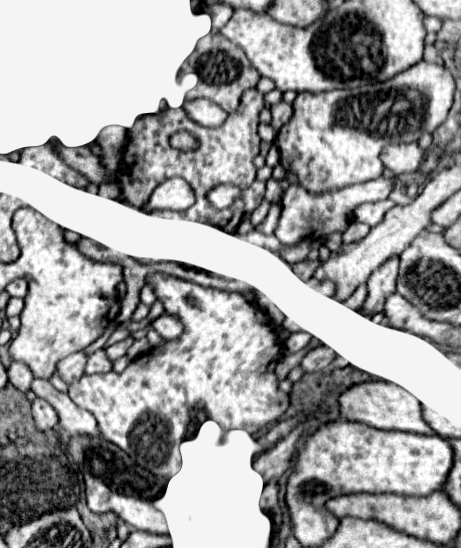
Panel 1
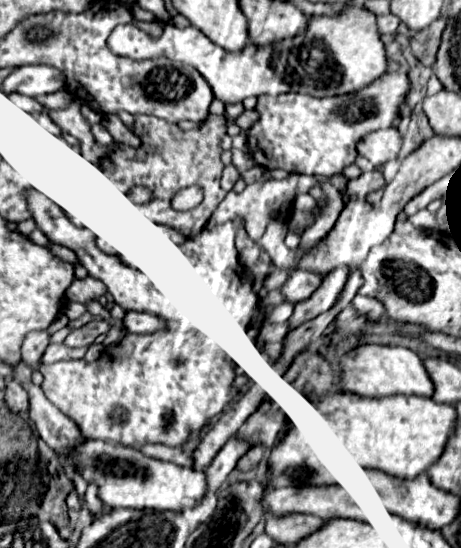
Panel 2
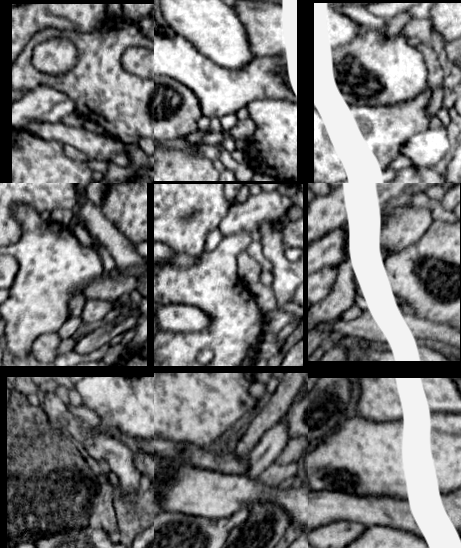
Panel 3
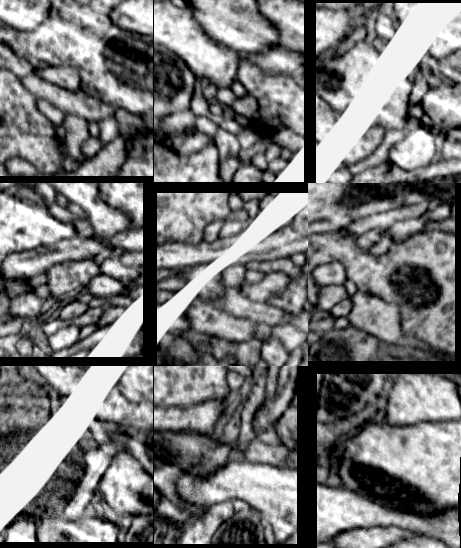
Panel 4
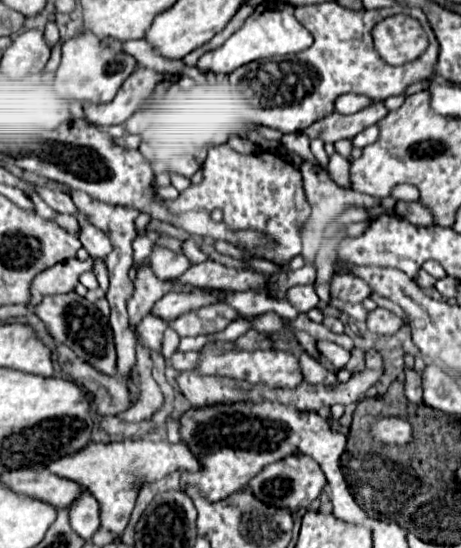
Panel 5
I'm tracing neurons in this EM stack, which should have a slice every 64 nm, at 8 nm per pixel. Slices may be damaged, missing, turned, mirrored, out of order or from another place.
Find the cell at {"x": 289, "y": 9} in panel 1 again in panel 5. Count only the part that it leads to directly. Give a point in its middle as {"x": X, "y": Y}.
{"x": 120, "y": 17}

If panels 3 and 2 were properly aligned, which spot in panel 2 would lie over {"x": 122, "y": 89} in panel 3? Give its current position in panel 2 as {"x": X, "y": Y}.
{"x": 112, "y": 70}

